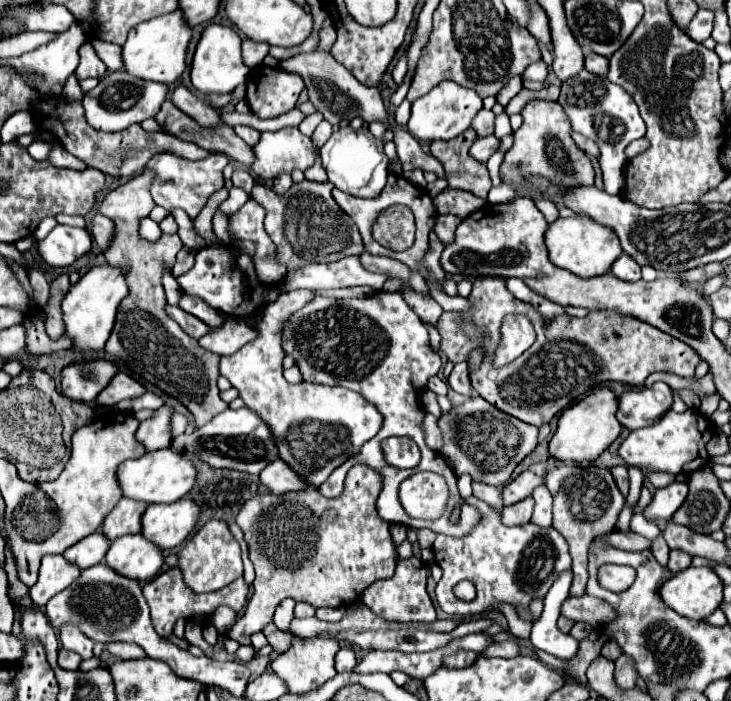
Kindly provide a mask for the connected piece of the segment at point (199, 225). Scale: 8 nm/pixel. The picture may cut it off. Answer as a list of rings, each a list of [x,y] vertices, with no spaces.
[[[226,189],[216,191],[216,193],[208,199],[206,207],[204,207],[198,217],[194,219],[194,231],[203,237],[207,246],[222,244],[213,233],[212,217],[214,217],[214,213],[216,213],[218,205],[220,205],[226,197],[228,197],[228,191],[226,191]]]

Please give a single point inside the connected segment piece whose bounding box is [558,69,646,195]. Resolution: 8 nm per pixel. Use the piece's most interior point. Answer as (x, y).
(600, 110)

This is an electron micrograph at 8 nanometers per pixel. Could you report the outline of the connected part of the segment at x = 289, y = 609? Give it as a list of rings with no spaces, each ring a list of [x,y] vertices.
[[[284,599],[278,609],[276,609],[276,615],[274,615],[274,625],[280,629],[280,631],[290,631],[290,623],[294,621],[294,601],[292,599]]]

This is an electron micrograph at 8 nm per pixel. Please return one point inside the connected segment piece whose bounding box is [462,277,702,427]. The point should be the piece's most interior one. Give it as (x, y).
(571, 356)

